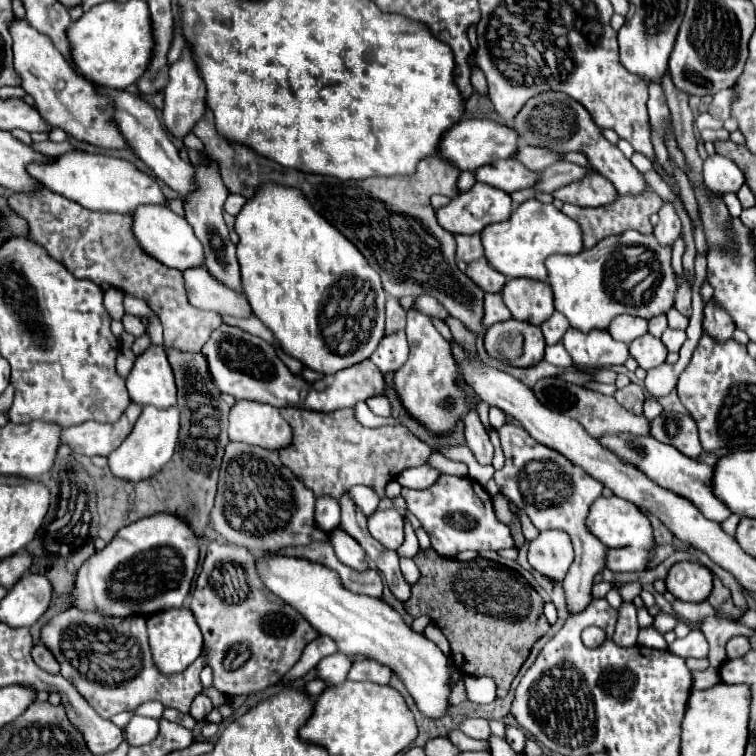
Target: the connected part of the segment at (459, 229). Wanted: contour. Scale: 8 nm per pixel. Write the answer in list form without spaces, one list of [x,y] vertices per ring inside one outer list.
[[[474,183],[466,193],[454,197],[448,205],[436,211],[440,227],[450,233],[480,233],[486,225],[506,221],[512,211],[512,199],[508,193]]]

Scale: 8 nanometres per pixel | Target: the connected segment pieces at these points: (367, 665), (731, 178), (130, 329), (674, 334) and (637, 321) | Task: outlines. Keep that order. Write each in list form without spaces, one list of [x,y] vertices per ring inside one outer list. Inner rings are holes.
[[[358,661],[352,665],[348,679],[350,681],[370,681],[376,685],[388,685],[392,677],[390,667],[378,663],[378,661]]]
[[[712,155],[704,161],[704,183],[714,193],[738,193],[744,185],[744,173],[738,165],[722,155]]]
[[[124,315],[122,323],[124,323],[126,333],[132,333],[134,337],[140,337],[140,335],[146,331],[146,327],[144,327],[144,323],[142,323],[142,319],[140,319],[140,317],[134,317],[134,315]]]
[[[666,329],[662,333],[662,343],[668,347],[668,351],[678,351],[682,347],[682,335],[676,329]]]
[[[618,315],[612,319],[608,333],[626,345],[630,345],[636,337],[644,335],[648,331],[648,321],[642,321],[640,317],[630,317],[630,315]]]

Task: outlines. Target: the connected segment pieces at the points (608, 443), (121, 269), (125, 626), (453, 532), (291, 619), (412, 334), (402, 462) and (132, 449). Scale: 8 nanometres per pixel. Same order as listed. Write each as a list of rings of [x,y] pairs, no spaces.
[[[620,435],[620,437],[600,437],[598,439],[606,449],[610,449],[612,453],[616,453],[618,457],[622,457],[622,461],[628,461],[632,465],[638,465],[638,469],[648,477],[652,479],[654,483],[658,483],[660,487],[672,491],[672,493],[678,493],[680,497],[688,499],[690,503],[694,503],[702,515],[706,519],[712,519],[712,521],[726,521],[732,511],[726,507],[726,503],[722,503],[714,491],[712,491],[712,475],[714,475],[714,469],[696,461],[696,459],[690,459],[686,455],[682,455],[680,451],[676,451],[672,445],[666,445],[666,443],[660,443],[656,441],[654,437],[630,437],[628,435]]]
[[[36,187],[32,193],[14,193],[8,197],[16,213],[28,221],[30,237],[42,245],[50,257],[62,261],[66,269],[78,279],[90,279],[96,285],[112,283],[120,291],[128,291],[144,299],[164,327],[164,347],[176,349],[202,349],[212,331],[220,327],[220,315],[214,311],[194,309],[186,301],[182,287],[182,271],[166,269],[160,261],[146,257],[134,235],[130,233],[130,217],[120,213],[102,213],[82,209],[78,203],[68,201],[62,195],[50,193],[46,187]]]
[[[66,609],[50,619],[40,631],[42,643],[52,651],[60,663],[60,673],[86,697],[92,709],[110,719],[116,713],[132,711],[144,701],[160,701],[164,707],[190,711],[192,699],[202,691],[200,671],[208,665],[198,657],[188,669],[178,675],[160,675],[152,661],[146,633],[146,617],[104,617],[100,613],[86,613],[80,609]]]
[[[440,475],[430,489],[404,489],[408,511],[416,515],[424,531],[432,541],[432,549],[442,557],[454,557],[460,551],[484,551],[484,549],[510,549],[516,547],[510,529],[496,519],[492,509],[492,497],[476,481],[454,475]]]
[[[210,543],[188,607],[192,609],[204,635],[202,653],[212,655],[210,667],[214,671],[214,687],[226,695],[250,695],[276,685],[300,659],[304,647],[320,637],[320,631],[316,631],[292,605],[286,605],[280,597],[264,587],[256,571],[256,561],[248,549],[230,547],[228,543]]]
[[[412,309],[408,311],[406,335],[410,343],[410,357],[394,373],[392,387],[402,407],[414,421],[418,421],[432,435],[448,435],[470,411],[466,393],[458,385],[458,369],[454,365],[454,359],[450,357],[450,345],[446,345],[446,339],[434,329],[430,317]]]
[[[280,409],[280,415],[294,431],[294,441],[290,449],[280,453],[280,461],[314,493],[316,499],[330,495],[338,501],[352,485],[366,485],[382,499],[390,481],[406,469],[424,465],[432,453],[422,439],[402,425],[384,425],[374,429],[360,425],[354,409],[338,409],[330,413]]]
[[[144,407],[132,433],[114,453],[108,455],[108,465],[112,473],[128,481],[142,481],[142,479],[152,477],[170,461],[176,441],[178,441],[178,431],[180,431],[180,413],[176,407],[170,407],[170,409]]]

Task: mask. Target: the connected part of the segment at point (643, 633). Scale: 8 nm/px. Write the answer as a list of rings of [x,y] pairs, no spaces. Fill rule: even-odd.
[[[653,625],[647,628],[640,628],[637,643],[640,646],[654,649],[667,648],[663,634],[657,631]]]

